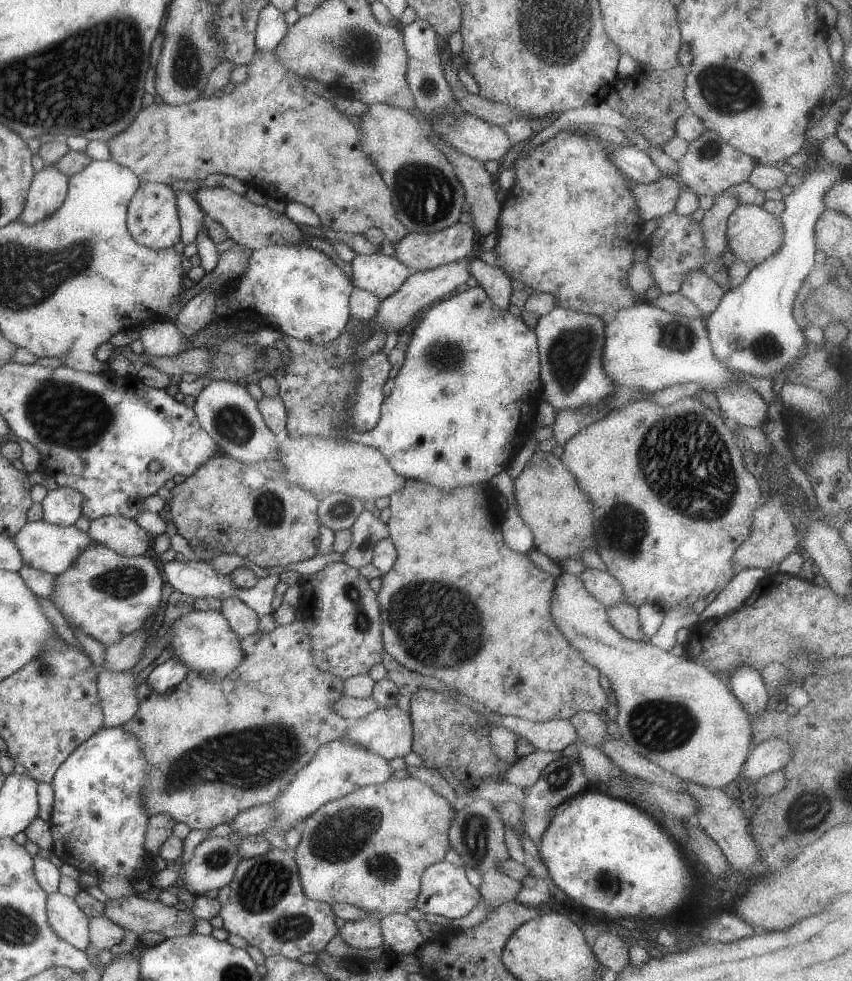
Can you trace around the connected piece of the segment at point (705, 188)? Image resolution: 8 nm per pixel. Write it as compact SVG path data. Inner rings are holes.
M713 131L702 132L695 140L689 141L685 154L677 161L677 182L697 196L719 195L730 186L747 181L755 163L751 157L736 151L726 140Z

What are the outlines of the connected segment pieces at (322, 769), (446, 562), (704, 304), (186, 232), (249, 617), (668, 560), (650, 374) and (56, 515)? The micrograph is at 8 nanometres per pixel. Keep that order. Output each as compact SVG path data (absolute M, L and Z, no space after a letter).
M339 737L323 743L295 778L271 802L274 823L261 833L272 848L289 850L284 841L286 830L299 827L297 823L315 812L326 802L345 796L363 785L382 783L393 770L379 754L367 750L359 743L352 743L347 737Z
M405 480L403 486L390 494L388 509L390 515L386 522L388 537L393 542L396 557L393 566L379 576L381 579L380 589L376 593L377 602L380 608L382 626L382 648L397 664L404 666L411 672L433 677L444 682L453 692L463 694L475 702L479 702L489 708L491 712L497 712L501 717L511 715L534 723L550 721L551 719L569 720L579 711L603 714L612 702L607 691L599 687L597 679L598 670L588 665L580 656L577 650L568 645L567 639L556 629L555 623L551 620L549 610L554 578L539 570L529 559L526 553L511 552L503 544L501 532L501 512L493 498L493 488L487 483L469 485L451 490L436 489L433 485L421 481Z
M693 269L681 281L678 293L688 298L705 318L717 308L724 290L702 270Z
M175 191L177 216L180 222L180 241L184 244L194 242L197 233L204 226L205 214L199 208L192 194Z
M233 597L223 599L220 604L220 613L239 638L253 634L258 630L259 616L240 600Z
M685 397L667 406L654 403L649 399L643 399L627 403L618 409L611 409L598 421L592 422L575 432L562 446L563 451L560 459L576 478L578 487L589 495L593 503L592 515L594 519L592 525L595 550L604 562L607 573L621 585L625 603L638 608L640 604L652 602L658 604L665 612L673 605L692 605L698 597L707 596L709 592L716 588L721 590L730 582L734 575L731 556L735 552L735 548L750 533L752 512L757 507L756 502L759 497L759 482L745 470L741 459L742 449L735 442L736 438L729 425L723 422L714 410L707 408L697 397Z
M641 300L619 309L615 318L605 325L604 332L603 372L622 389L630 386L654 393L671 385L696 382L699 388L715 393L733 383L743 383L714 357L705 319L667 313Z
M67 487L49 490L41 503L43 522L58 527L68 527L81 516L83 497Z

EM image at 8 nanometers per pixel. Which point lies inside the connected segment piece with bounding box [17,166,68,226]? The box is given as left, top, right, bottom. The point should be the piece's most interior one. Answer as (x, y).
(48, 189)

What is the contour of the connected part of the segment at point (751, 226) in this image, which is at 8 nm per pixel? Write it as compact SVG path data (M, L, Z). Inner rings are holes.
M739 203L727 219L725 238L726 245L736 258L755 266L779 250L783 240L783 225L778 216L763 210L763 207Z

